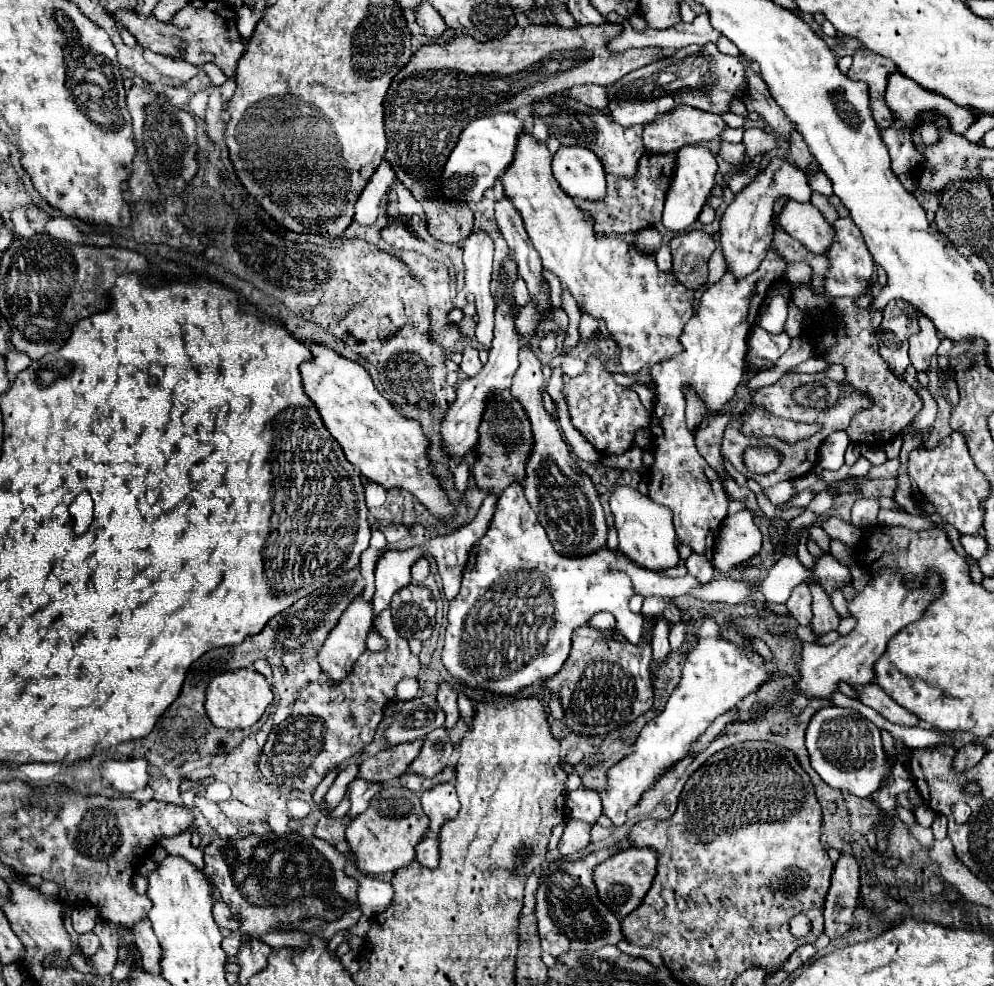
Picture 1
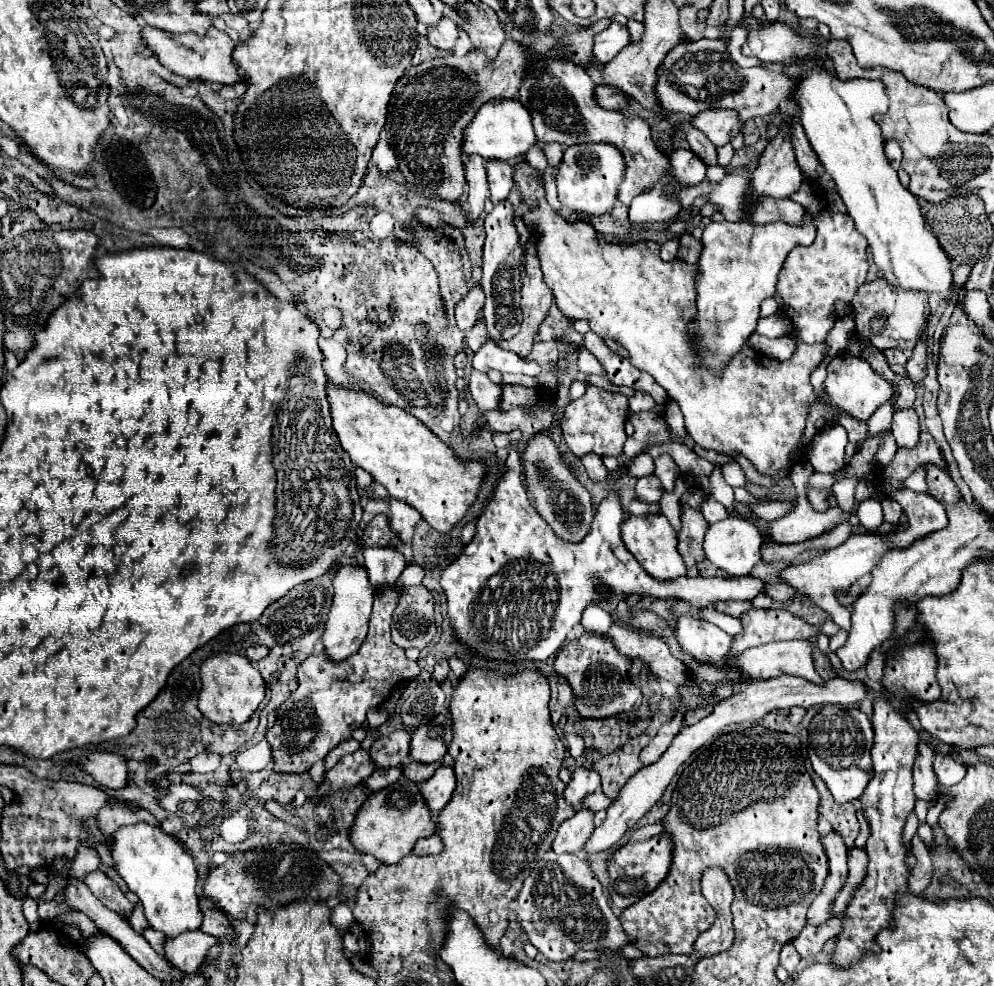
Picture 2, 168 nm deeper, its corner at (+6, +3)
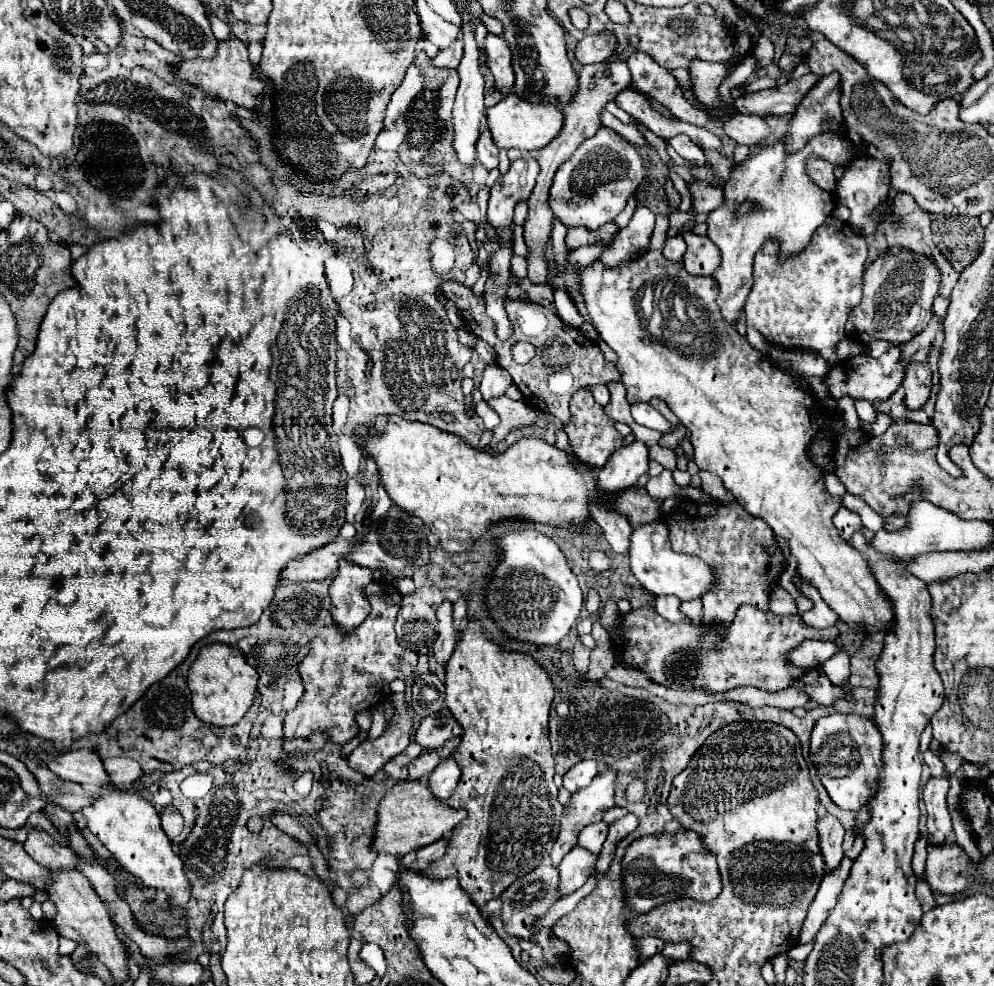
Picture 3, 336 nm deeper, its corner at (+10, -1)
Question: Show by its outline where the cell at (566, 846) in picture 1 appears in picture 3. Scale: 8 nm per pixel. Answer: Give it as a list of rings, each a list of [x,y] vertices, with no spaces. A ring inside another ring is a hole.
[[[608,768],[604,772],[598,772],[594,776],[594,780],[586,786],[586,788],[580,788],[580,792],[574,792],[570,802],[564,806],[564,814],[562,814],[562,820],[560,820],[560,834],[554,842],[554,848],[550,852],[550,862],[552,866],[558,866],[560,860],[564,858],[566,852],[570,852],[574,846],[576,846],[576,838],[578,834],[582,832],[582,828],[586,828],[588,824],[594,824],[598,820],[602,820],[602,814],[610,808],[614,808],[614,788],[616,788],[616,770],[614,768]]]

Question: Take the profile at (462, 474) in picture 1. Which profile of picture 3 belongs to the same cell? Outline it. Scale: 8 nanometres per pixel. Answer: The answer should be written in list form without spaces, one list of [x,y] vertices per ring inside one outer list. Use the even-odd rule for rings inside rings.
[[[500,396],[496,400],[488,400],[490,406],[500,414],[499,423],[494,429],[493,440],[491,440],[490,446],[495,447],[498,442],[504,439],[504,436],[508,436],[512,430],[518,430],[518,428],[528,428],[528,426],[534,426],[536,418],[540,416],[542,420],[546,420],[546,424],[554,424],[556,418],[550,414],[550,412],[536,412],[532,406],[526,404],[526,400],[510,400],[506,396]]]

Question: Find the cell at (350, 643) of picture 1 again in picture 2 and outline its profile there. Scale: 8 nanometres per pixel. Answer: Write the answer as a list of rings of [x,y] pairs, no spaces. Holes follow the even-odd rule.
[[[342,566],[336,572],[334,578],[334,602],[326,620],[326,628],[322,634],[322,644],[324,652],[328,658],[338,664],[344,658],[352,656],[358,652],[366,632],[368,632],[368,620],[370,620],[370,610],[372,610],[372,600],[374,600],[374,590],[368,584],[368,574],[360,566]]]

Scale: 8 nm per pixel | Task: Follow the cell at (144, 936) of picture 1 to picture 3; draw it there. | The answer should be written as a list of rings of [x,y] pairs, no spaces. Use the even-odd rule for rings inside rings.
[[[32,828],[24,842],[24,850],[38,864],[48,868],[70,868],[76,866],[74,852],[66,846],[60,846],[46,830]]]

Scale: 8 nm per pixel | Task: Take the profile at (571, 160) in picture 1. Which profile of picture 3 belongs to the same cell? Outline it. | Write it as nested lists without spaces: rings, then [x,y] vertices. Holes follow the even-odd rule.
[[[600,128],[596,136],[588,138],[570,160],[566,160],[552,180],[548,206],[554,216],[566,226],[586,226],[598,230],[602,224],[612,222],[626,206],[628,198],[644,188],[650,180],[644,158],[636,146],[610,128]]]

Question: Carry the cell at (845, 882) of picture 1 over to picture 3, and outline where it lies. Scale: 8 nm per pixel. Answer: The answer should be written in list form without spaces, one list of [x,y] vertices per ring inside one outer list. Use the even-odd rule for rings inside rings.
[[[824,814],[822,818],[818,818],[818,834],[820,834],[820,850],[822,850],[822,856],[828,864],[830,870],[834,870],[840,860],[844,858],[844,852],[842,852],[842,840],[844,840],[844,834],[846,830],[842,828],[840,820],[832,814]]]

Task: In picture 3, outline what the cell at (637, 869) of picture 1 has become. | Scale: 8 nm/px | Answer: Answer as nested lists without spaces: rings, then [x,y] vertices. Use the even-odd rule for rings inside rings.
[[[692,830],[644,836],[632,842],[622,860],[622,876],[632,914],[650,912],[666,902],[680,898],[708,904],[722,890],[722,876],[716,864],[716,856],[706,848],[700,834]]]

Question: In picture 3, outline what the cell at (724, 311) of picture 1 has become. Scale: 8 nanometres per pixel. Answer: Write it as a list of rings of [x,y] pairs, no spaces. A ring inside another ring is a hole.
[[[840,132],[814,136],[804,150],[794,154],[786,154],[786,142],[788,138],[780,136],[772,146],[764,146],[762,152],[736,164],[732,168],[730,180],[724,186],[724,206],[716,208],[706,222],[708,238],[722,252],[722,264],[714,272],[714,280],[720,286],[716,302],[722,310],[722,316],[730,324],[736,324],[740,310],[744,308],[744,302],[750,294],[754,252],[762,248],[764,240],[780,240],[780,244],[784,246],[784,254],[792,256],[804,250],[816,228],[824,224],[824,220],[836,206],[836,200],[828,198],[830,194],[810,180],[806,172],[806,160],[810,156],[818,156],[826,162],[832,162],[834,166],[846,166],[852,158],[856,158],[854,142]],[[744,202],[750,202],[750,212],[744,216],[736,216],[736,208]]]

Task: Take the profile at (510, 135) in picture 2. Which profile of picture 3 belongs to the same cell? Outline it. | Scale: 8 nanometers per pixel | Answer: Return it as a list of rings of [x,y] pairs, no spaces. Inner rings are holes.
[[[514,92],[502,98],[496,106],[488,108],[486,118],[488,118],[488,128],[492,132],[492,140],[498,144],[498,148],[518,148],[522,152],[542,150],[560,134],[564,124],[564,112],[558,104],[558,98],[544,98],[542,102],[534,104],[522,100]]]

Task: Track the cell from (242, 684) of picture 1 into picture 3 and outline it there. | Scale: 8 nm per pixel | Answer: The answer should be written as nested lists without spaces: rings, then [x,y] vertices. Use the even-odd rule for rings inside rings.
[[[208,644],[200,648],[188,670],[188,690],[192,694],[192,710],[198,720],[214,726],[234,726],[252,706],[256,694],[258,672],[246,662],[246,656],[228,644]]]

